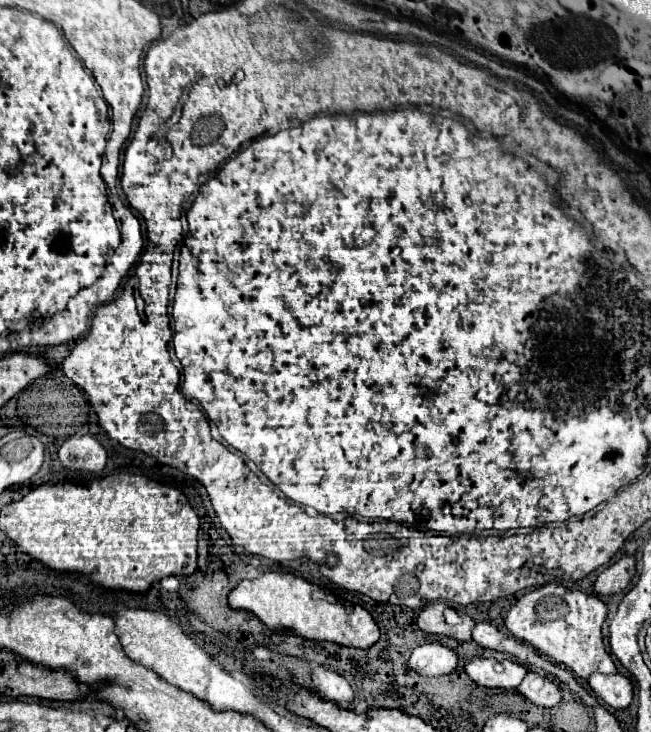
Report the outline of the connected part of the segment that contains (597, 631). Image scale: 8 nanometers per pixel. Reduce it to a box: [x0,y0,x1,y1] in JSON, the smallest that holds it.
[505,582,615,680]

